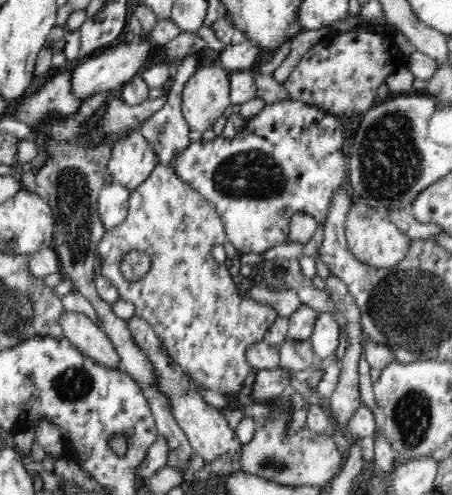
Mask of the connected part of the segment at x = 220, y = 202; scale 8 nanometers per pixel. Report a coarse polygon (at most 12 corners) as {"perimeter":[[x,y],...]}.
{"perimeter":[[266,104],[171,167],[241,258],[325,225],[346,179],[339,117]]}

